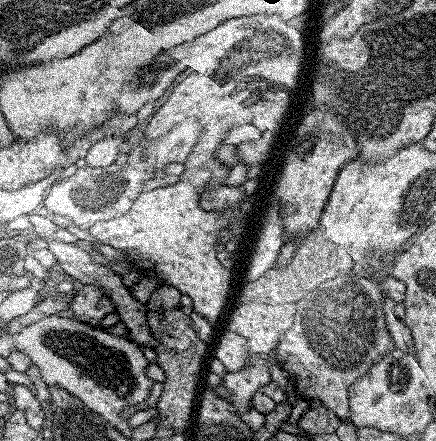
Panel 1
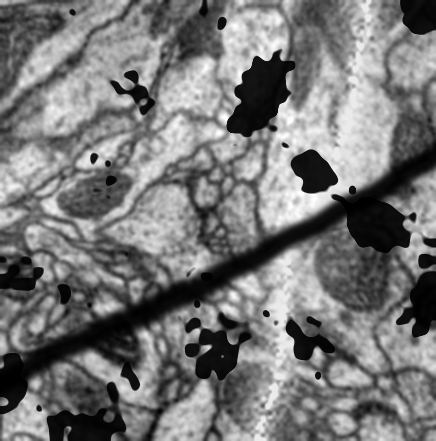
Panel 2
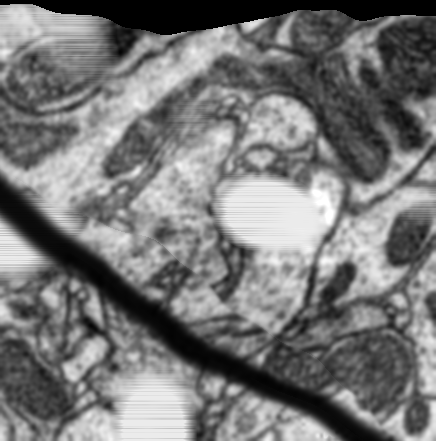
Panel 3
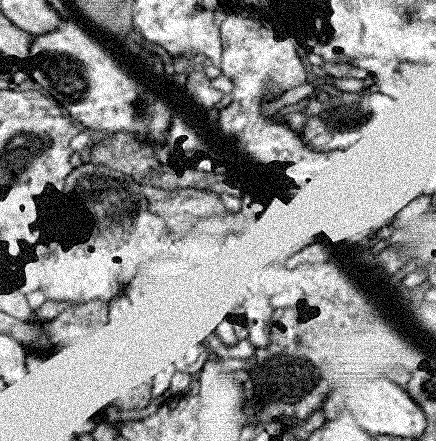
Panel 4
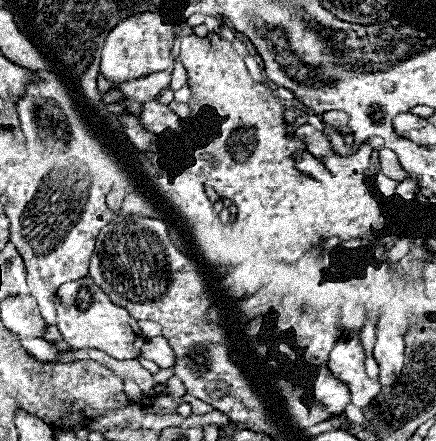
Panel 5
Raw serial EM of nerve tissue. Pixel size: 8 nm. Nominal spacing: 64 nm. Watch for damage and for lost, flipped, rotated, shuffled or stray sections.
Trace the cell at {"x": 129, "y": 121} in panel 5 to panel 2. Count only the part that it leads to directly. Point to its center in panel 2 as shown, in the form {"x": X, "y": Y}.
{"x": 250, "y": 168}

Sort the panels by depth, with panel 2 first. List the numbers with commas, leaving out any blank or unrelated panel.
2, 1, 4, 3, 5

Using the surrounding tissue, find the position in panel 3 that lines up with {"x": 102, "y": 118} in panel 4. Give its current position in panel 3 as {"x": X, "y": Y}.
{"x": 379, "y": 278}

